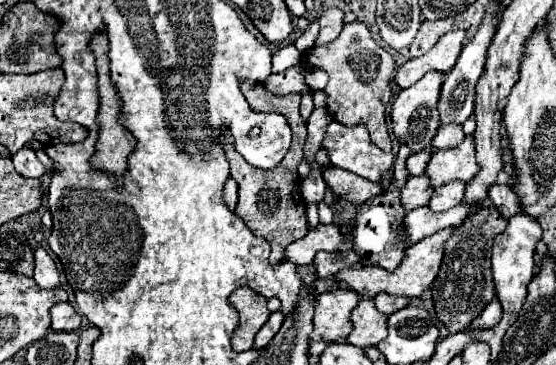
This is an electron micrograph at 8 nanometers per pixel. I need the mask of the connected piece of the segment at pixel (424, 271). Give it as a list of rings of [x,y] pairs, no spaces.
[[[450,227],[450,229],[442,229],[440,233],[436,235],[430,235],[426,239],[422,239],[420,243],[412,245],[406,249],[406,255],[402,259],[402,263],[398,265],[396,271],[388,273],[384,271],[382,267],[364,267],[364,265],[354,265],[354,267],[348,267],[346,271],[338,271],[338,275],[334,275],[334,281],[344,281],[348,283],[348,287],[352,291],[358,291],[358,295],[362,297],[374,297],[378,293],[388,293],[388,295],[402,295],[402,297],[418,297],[422,291],[426,291],[436,273],[438,273],[438,267],[440,267],[440,261],[442,261],[442,255],[444,255],[444,243],[446,239],[454,233],[456,227]]]

